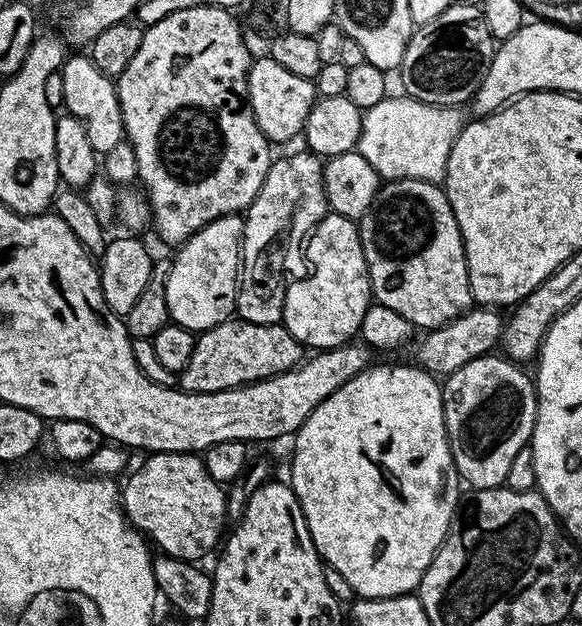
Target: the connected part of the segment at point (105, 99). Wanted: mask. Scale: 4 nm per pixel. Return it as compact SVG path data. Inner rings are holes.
M88 56L82 58L67 57L62 63L61 76L64 80L64 100L62 106L65 113L76 116L88 132L88 140L99 156L112 151L116 144L124 141L126 129L120 112L120 100L115 79L104 76L96 64Z

